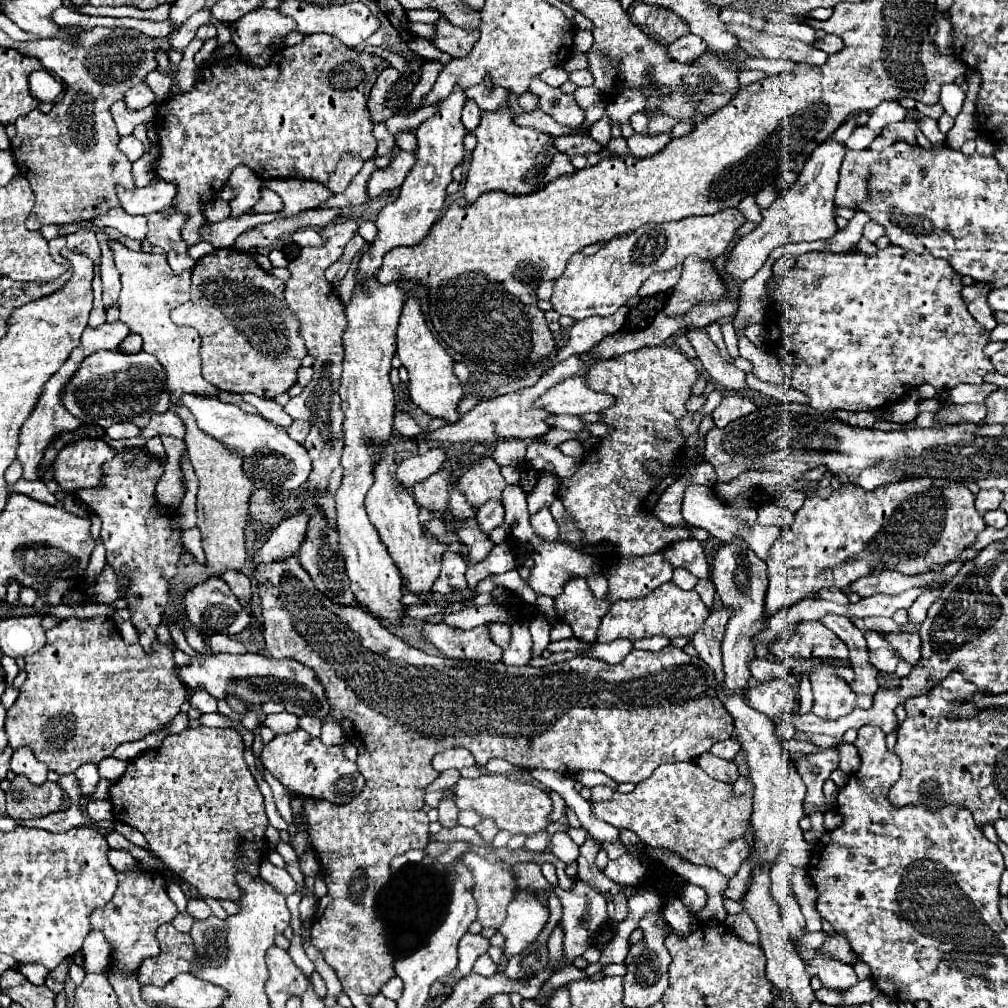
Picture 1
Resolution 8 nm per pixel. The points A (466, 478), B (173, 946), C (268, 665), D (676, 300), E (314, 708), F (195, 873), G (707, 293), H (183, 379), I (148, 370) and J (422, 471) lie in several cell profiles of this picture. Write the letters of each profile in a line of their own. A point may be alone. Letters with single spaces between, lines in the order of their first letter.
A
B
C E
D G
F
H
I
J

